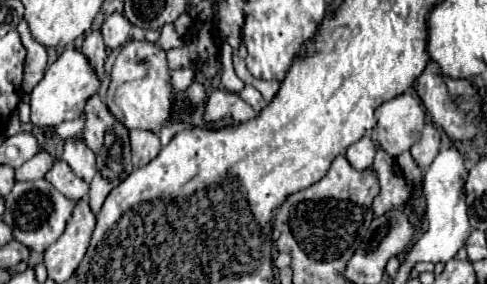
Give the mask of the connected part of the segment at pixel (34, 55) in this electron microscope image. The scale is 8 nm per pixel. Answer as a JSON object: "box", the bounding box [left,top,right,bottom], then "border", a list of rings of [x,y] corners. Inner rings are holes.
{"box":[18,21,46,93],"border":[[[20,21],[18,33],[22,37],[22,43],[24,43],[26,51],[28,51],[22,89],[24,89],[24,93],[30,93],[38,85],[38,81],[42,81],[42,77],[44,77],[44,69],[46,69],[46,47],[40,45],[40,43],[36,43],[32,39],[26,21]]]}

